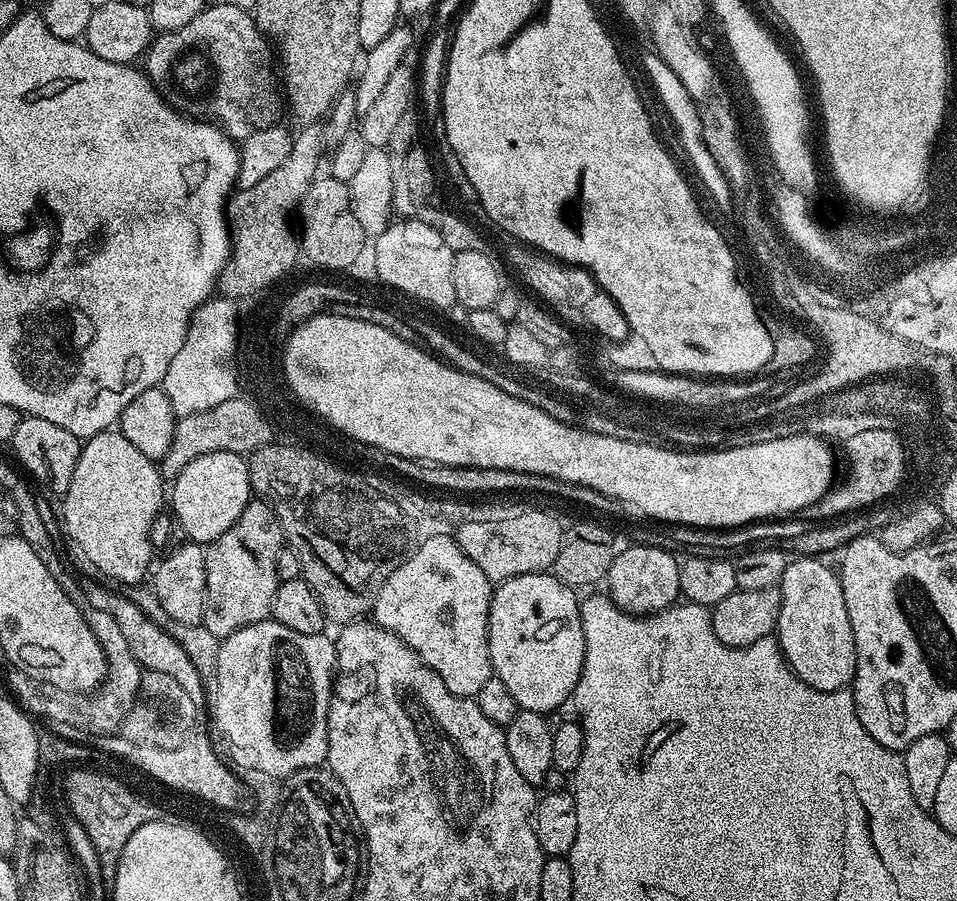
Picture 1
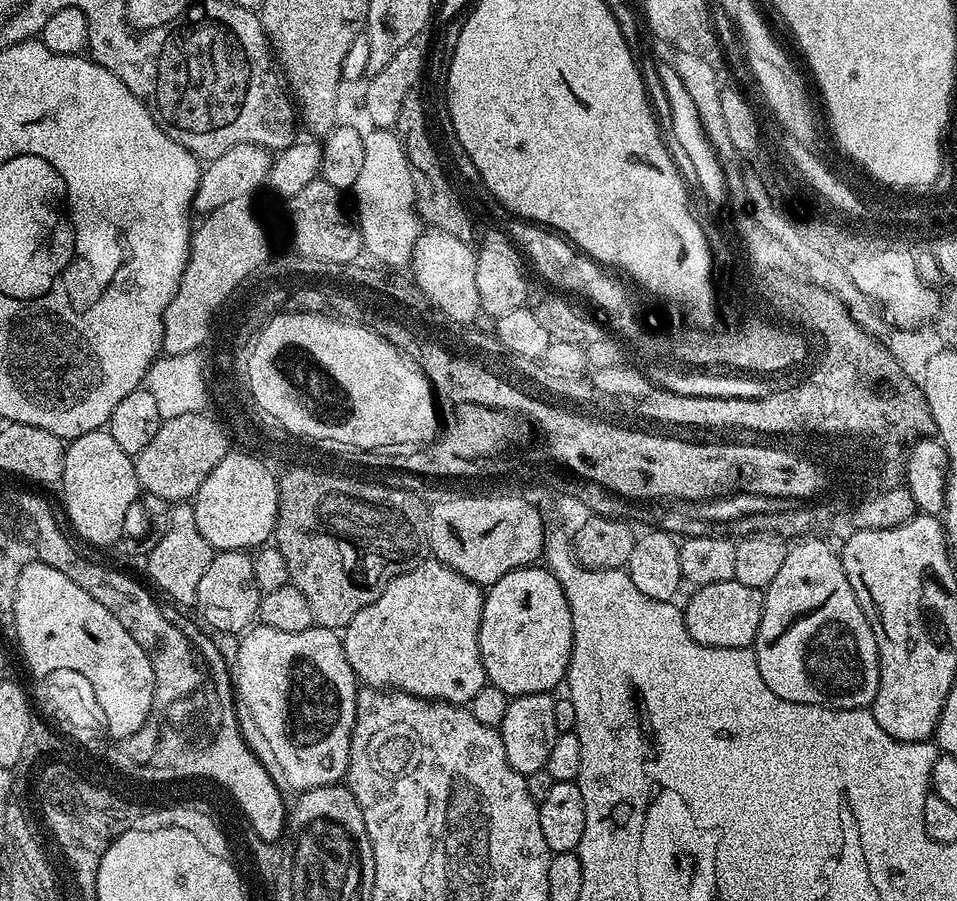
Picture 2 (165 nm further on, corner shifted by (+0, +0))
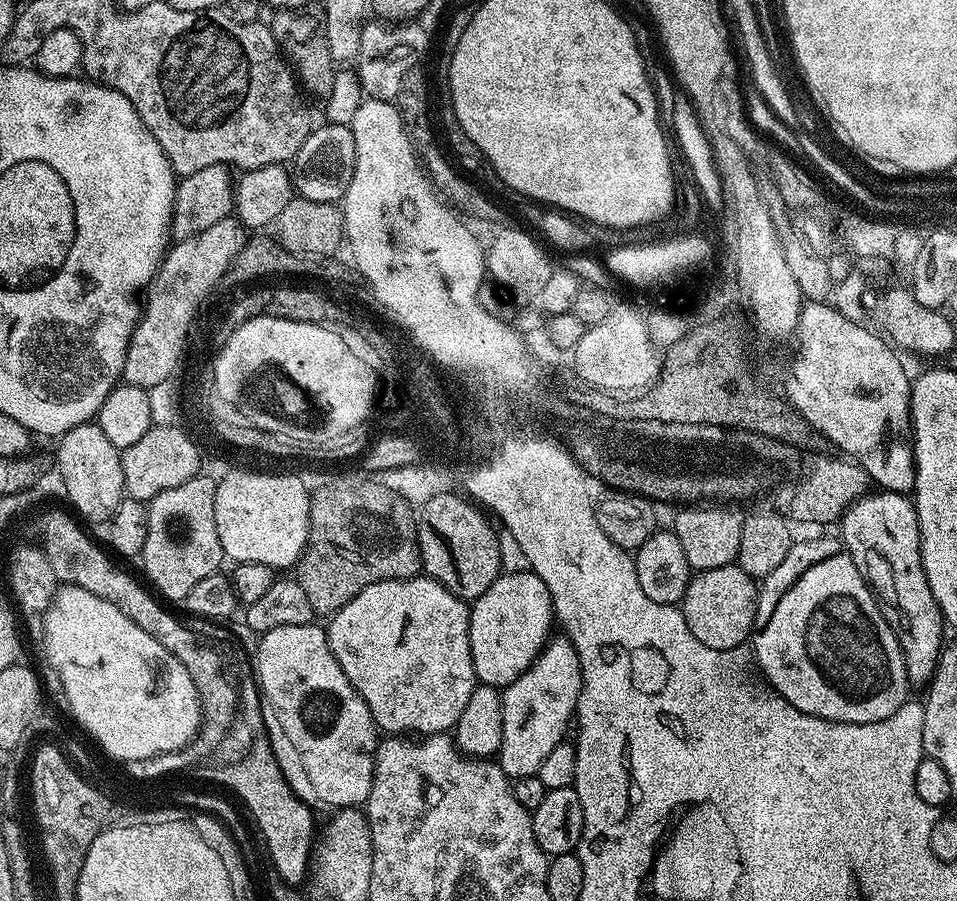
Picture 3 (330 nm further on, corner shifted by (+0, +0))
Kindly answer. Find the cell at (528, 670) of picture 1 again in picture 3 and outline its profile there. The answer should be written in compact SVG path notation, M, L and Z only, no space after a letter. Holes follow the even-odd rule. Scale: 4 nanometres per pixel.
M527 570L520 573L504 572L478 599L470 604L470 650L479 683L505 689L512 684L538 658L554 629L554 609L550 590L542 578Z

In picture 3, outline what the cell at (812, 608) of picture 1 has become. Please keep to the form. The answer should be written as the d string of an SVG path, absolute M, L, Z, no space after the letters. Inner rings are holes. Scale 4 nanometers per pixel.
M816 536L813 540L802 541L801 544L800 541L793 543L790 554L786 554L786 558L782 558L782 566L778 566L778 570L774 570L769 576L763 577L756 597L756 622L750 637L751 644L752 652L756 655L757 666L764 671L765 678L772 683L771 691L775 695L781 696L790 706L811 716L847 724L882 722L882 718L890 718L890 714L897 712L909 699L910 685L906 674L906 662L898 638L886 622L880 604L876 600L875 592L869 588L867 580L854 562L854 558L837 537L835 540L832 536Z

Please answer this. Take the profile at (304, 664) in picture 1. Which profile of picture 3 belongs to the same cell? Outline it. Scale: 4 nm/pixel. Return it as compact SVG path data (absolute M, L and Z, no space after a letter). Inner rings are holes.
M313 622L306 626L278 626L278 630L270 630L260 636L260 645L258 652L254 657L254 679L258 685L260 693L260 713L265 722L265 728L268 731L268 744L273 748L274 758L278 762L280 772L286 778L286 782L292 787L293 793L304 800L310 806L316 804L325 804L328 810L339 810L342 808L360 808L367 805L370 786L374 782L374 766L376 765L376 745L378 743L378 729L366 702L350 686L350 678L338 666L338 658L328 645L328 634L323 627L319 628L319 623Z

